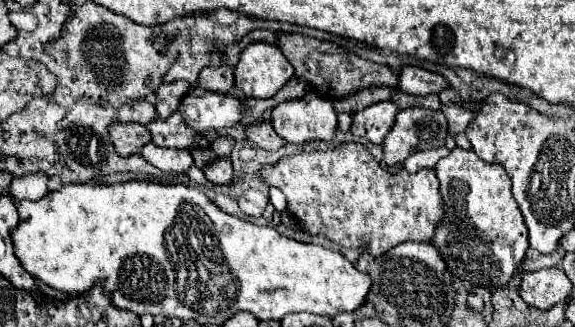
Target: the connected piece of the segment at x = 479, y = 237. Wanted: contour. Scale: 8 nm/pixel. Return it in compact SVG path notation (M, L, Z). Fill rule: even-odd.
M453 148L449 156L435 164L435 174L441 182L449 224L439 226L433 244L443 252L447 266L461 280L473 282L479 288L505 286L529 248L527 226L511 196L511 180L507 172L499 164L479 160L471 150ZM467 242L479 244L485 250L467 250Z

